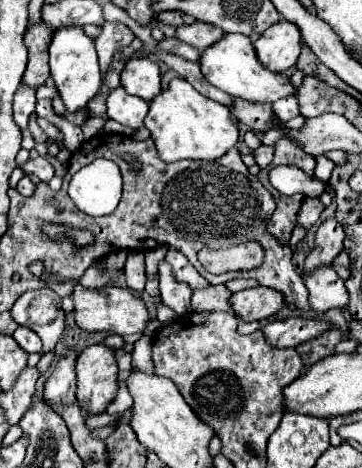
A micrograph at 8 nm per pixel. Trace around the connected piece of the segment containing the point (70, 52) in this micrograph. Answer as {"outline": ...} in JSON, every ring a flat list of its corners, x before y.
{"outline":[[58,27,52,31,50,41,50,73,56,81,56,87,60,91,60,97,66,105,66,109,78,111,86,109,86,103,98,93,102,77,98,67,98,55,94,47,94,39,84,33,82,27]]}

